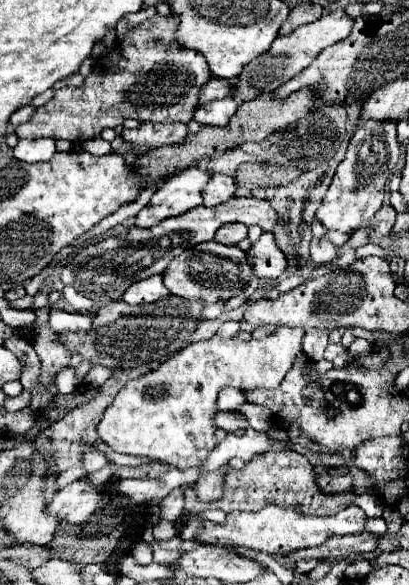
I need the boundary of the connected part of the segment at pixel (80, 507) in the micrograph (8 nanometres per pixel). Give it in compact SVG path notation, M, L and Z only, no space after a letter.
M75 480L55 494L47 506L47 512L53 514L59 522L81 524L97 510L97 506L103 502L103 496L105 494L99 492L99 488L93 484Z

